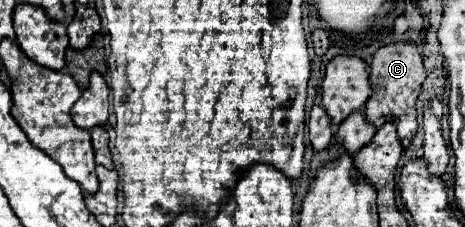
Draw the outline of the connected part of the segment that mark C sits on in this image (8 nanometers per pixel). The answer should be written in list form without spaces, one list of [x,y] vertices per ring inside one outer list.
[[[396,42],[380,48],[374,54],[374,60],[370,64],[370,84],[372,84],[372,96],[366,102],[364,116],[366,120],[380,128],[384,122],[394,122],[398,128],[398,138],[412,140],[418,130],[416,120],[416,100],[422,90],[422,82],[426,80],[426,68],[422,64],[422,56],[416,50],[416,44],[412,42]]]

